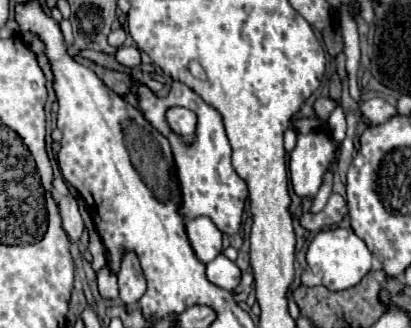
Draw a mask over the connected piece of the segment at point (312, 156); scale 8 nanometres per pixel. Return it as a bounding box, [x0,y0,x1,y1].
[290,133,336,197]

